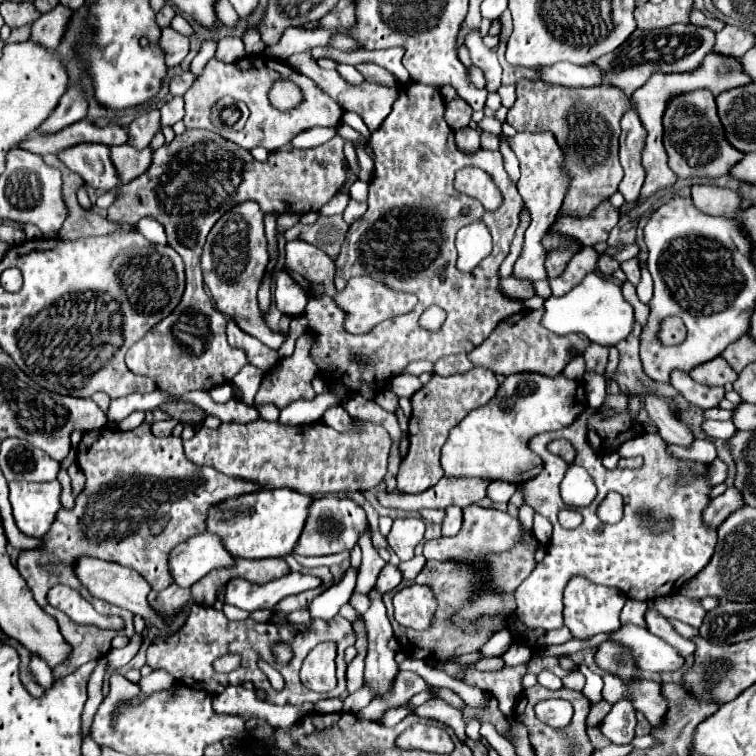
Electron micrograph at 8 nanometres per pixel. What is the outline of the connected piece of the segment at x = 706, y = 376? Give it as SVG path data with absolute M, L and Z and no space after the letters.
M718 357L718 359L712 359L712 361L706 361L698 367L694 367L690 371L690 377L702 385L710 385L710 387L716 387L716 385L728 385L728 383L734 383L738 379L738 373L726 363L726 359Z

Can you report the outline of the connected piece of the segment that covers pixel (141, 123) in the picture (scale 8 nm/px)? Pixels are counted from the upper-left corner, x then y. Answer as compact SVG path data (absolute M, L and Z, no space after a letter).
M158 109L148 111L132 121L130 131L128 131L128 135L130 135L128 143L138 149L144 149L146 145L150 145L152 137L158 133L158 129L160 129L160 111Z

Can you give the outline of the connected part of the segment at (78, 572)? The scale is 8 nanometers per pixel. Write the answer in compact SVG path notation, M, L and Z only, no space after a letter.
M78 557L74 561L74 575L90 591L92 597L108 601L116 607L122 607L122 609L128 609L132 613L142 615L144 619L150 619L156 625L162 625L162 619L150 609L150 605L146 601L146 595L148 595L150 587L144 587L144 579L136 571L132 571L128 567L122 567L118 563L110 563L110 561L102 561L102 559L94 559L94 557Z

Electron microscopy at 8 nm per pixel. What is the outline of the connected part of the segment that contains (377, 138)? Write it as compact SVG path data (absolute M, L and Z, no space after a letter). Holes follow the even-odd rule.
M414 81L400 85L392 113L382 127L370 135L368 145L374 153L376 171L368 183L368 211L352 223L342 253L336 259L338 291L342 291L354 275L372 275L394 291L414 293L418 297L416 307L406 315L382 321L370 333L354 335L344 331L342 323L346 315L336 307L332 297L322 295L308 301L306 319L314 333L310 355L322 359L322 363L334 363L330 371L320 371L320 377L346 385L350 391L356 391L362 381L380 391L388 379L396 377L412 361L426 359L436 363L440 357L452 353L468 353L478 347L502 319L524 309L524 301L510 299L500 291L500 265L510 253L524 199L506 173L500 151L478 149L474 153L462 153L456 147L454 131L444 121L444 109L446 105L438 87ZM466 165L482 167L488 173L502 173L502 209L488 213L478 199L466 199L466 195L454 191L454 173ZM464 207L472 209L468 217L462 215ZM472 221L486 223L494 239L494 249L472 273L462 273L456 269L454 239L458 229ZM442 271L446 271L446 281L440 281ZM430 305L438 305L446 311L446 321L438 331L428 331L418 323Z

